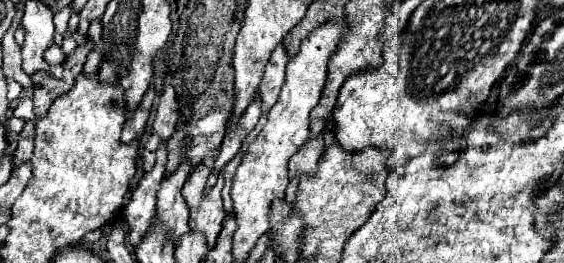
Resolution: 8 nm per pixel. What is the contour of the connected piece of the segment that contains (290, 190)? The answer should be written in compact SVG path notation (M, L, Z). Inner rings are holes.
M317 137L315 143L313 139L309 139L289 161L289 185L285 189L285 201L293 203L295 201L295 191L297 191L297 183L301 175L311 177L311 173L315 173L315 165L319 161L319 157L323 155L323 137Z

